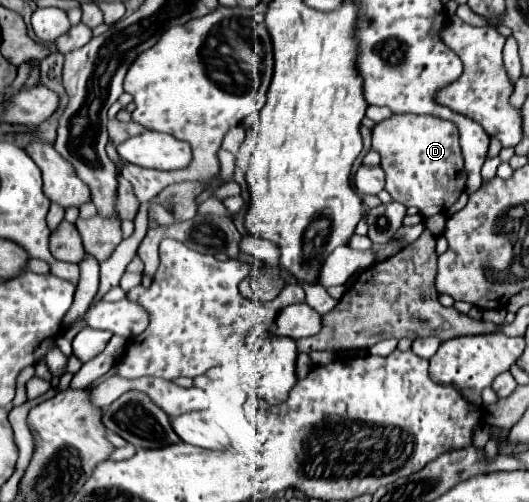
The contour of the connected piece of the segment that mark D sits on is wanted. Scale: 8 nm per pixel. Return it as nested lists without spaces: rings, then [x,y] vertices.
[[[395,114],[373,128],[373,148],[381,154],[387,182],[385,190],[395,202],[419,208],[421,216],[445,212],[457,202],[467,184],[459,130],[453,122],[435,116]]]

